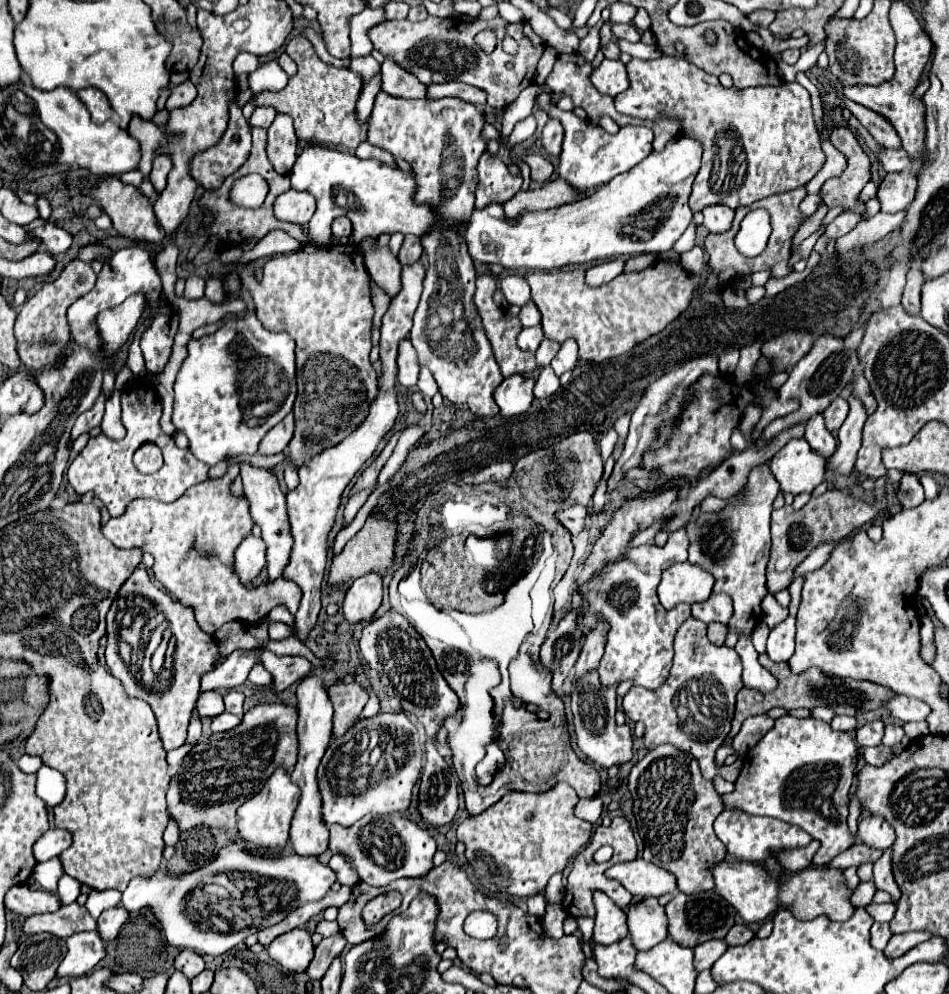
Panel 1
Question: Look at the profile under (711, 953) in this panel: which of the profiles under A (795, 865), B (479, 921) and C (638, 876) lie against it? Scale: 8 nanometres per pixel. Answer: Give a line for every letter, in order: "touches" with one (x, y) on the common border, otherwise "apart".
A: apart
B: apart
C: apart

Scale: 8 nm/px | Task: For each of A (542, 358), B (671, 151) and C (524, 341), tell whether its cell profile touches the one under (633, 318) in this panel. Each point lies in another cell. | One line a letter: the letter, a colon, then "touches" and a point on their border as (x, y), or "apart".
A: touches (552, 339)
B: touches (545, 270)
C: touches (542, 330)

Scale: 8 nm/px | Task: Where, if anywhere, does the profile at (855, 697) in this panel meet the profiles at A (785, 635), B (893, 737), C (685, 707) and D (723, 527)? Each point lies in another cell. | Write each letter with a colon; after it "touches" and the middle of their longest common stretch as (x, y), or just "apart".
A: touches (774, 660)
B: apart
C: touches (733, 714)
D: touches (771, 674)

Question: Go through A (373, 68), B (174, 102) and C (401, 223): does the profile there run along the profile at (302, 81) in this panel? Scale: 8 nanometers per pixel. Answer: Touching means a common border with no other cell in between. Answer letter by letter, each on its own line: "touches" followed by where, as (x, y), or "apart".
A: touches (358, 75)
B: apart
C: touches (332, 147)

